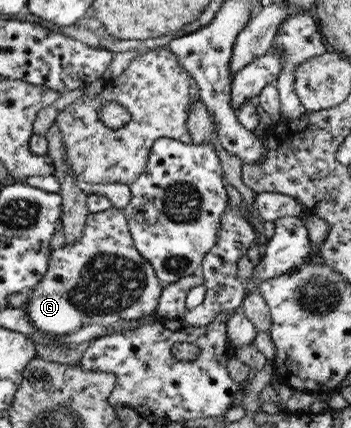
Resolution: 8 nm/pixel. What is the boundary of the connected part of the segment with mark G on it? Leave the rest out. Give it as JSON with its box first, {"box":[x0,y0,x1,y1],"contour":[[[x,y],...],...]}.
{"box":[22,206,163,340],"contour":[[[111,206],[104,212],[89,213],[80,240],[73,246],[65,245],[58,250],[51,250],[46,274],[29,292],[29,300],[22,303],[30,323],[39,332],[58,340],[87,324],[103,324],[108,327],[118,320],[136,320],[155,310],[163,286],[153,267],[136,251],[122,209]]]}

